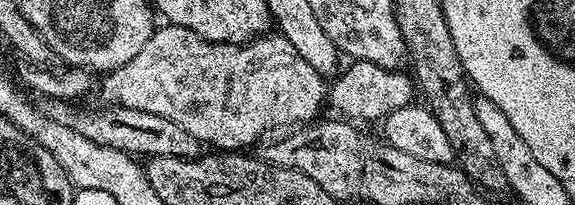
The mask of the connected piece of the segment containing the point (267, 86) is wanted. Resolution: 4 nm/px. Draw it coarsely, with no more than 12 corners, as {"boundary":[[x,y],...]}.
{"boundary":[[172,25],[100,80],[102,104],[236,152],[314,122],[319,74],[280,33]]}

